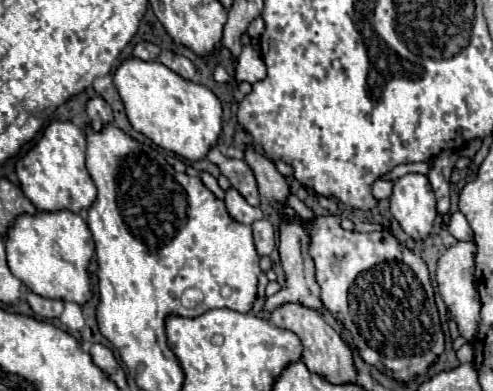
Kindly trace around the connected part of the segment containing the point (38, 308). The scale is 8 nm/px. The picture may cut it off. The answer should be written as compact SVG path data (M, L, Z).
M26 292L26 302L30 304L32 312L44 320L54 320L54 318L60 318L62 310L64 310L64 302L60 300L46 300L46 298L40 298L36 296L34 292Z

